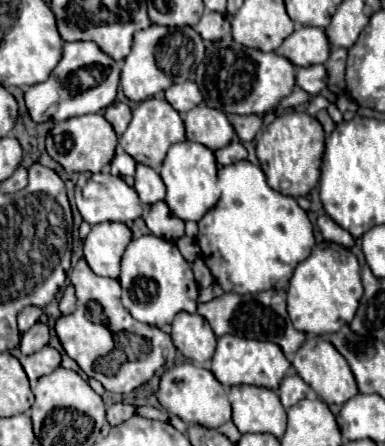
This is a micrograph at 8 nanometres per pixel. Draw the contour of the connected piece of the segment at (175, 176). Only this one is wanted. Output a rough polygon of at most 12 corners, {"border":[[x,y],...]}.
{"border":[[184,140],[160,176],[166,204],[198,222],[218,200],[216,158]]}

